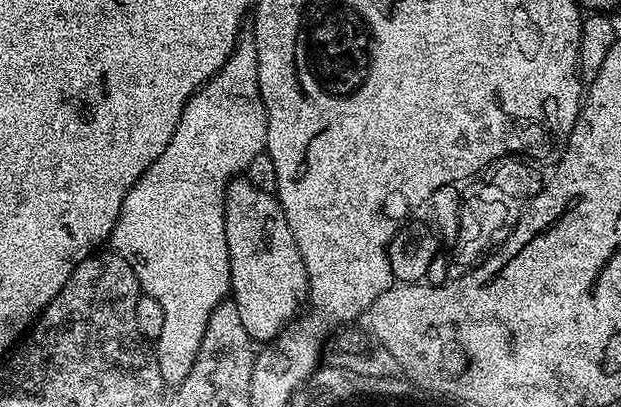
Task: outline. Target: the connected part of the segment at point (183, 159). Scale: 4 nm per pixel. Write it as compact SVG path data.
M241 38L238 39L236 48L233 49L224 66L208 82L201 85L197 89L197 93L187 102L187 106L179 118L179 126L175 126L175 134L171 138L171 142L167 142L167 150L163 150L163 154L159 154L159 158L155 158L153 165L139 177L135 186L131 186L131 190L123 198L119 218L113 227L111 248L112 251L118 252L124 258L127 266L131 266L131 270L135 270L135 278L141 284L142 293L155 298L155 302L159 302L159 306L163 306L165 332L155 341L155 351L159 362L159 374L163 374L166 385L181 384L183 378L187 378L187 374L191 374L191 366L195 366L195 354L199 354L199 342L203 342L203 330L207 330L207 318L211 318L213 311L230 295L229 255L227 254L227 234L225 233L225 187L228 186L230 180L240 177L246 171L256 155L265 151L266 142L267 114L261 91L257 85L257 45L252 39Z

